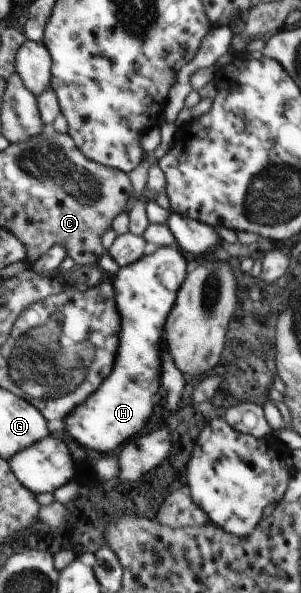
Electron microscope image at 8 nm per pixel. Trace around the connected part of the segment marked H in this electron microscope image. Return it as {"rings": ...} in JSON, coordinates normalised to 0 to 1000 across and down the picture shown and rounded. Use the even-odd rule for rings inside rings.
{"rings":[[[565,415],[522,417],[502,428],[402,450],[365,472],[379,482],[392,524],[402,526],[392,599],[379,629],[349,639],[296,671],[246,686],[213,707],[216,725],[269,754],[332,764],[372,764],[452,737],[505,700],[512,669],[532,659],[532,595],[555,585],[538,575],[545,548],[585,514],[625,447],[611,427]]]}

